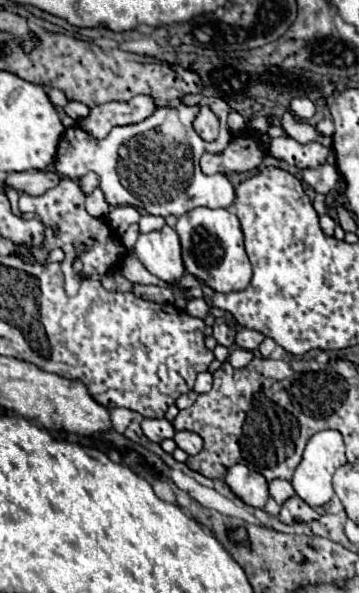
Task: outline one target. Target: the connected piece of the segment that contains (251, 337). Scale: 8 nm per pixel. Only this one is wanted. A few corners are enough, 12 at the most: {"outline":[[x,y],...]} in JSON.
{"outline":[[252,329],[236,335],[236,345],[246,351],[256,351],[264,335]]}

